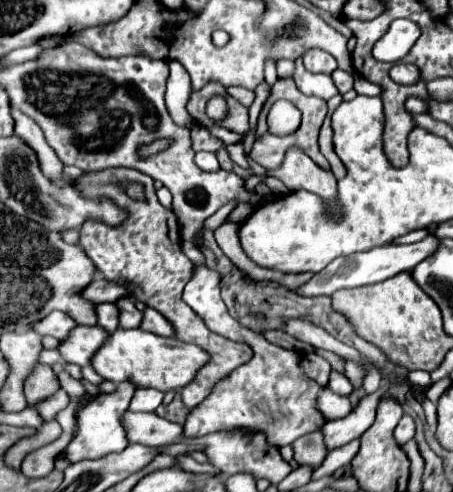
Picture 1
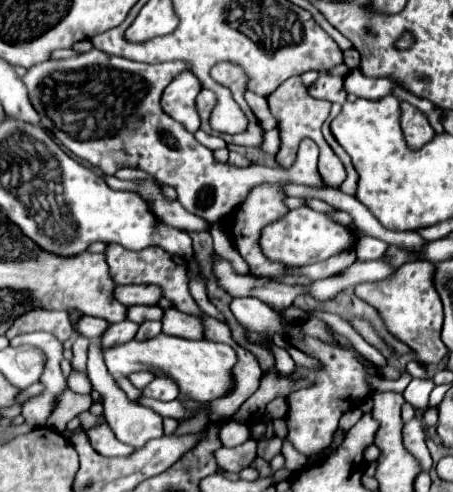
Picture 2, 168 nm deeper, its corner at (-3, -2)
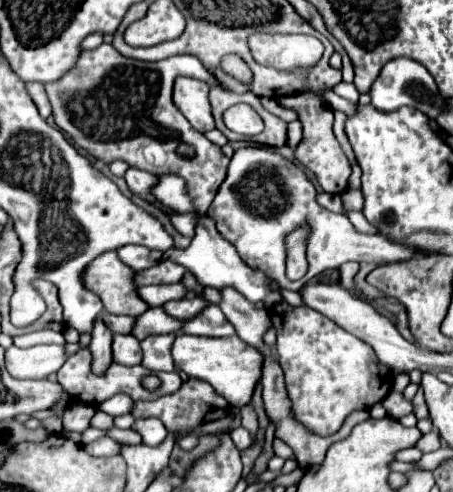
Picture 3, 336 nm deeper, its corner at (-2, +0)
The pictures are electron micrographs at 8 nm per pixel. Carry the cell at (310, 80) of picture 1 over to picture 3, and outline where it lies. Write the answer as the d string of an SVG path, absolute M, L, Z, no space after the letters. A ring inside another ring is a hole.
M338 82L338 84L336 84L332 90L334 90L338 96L346 98L348 102L358 102L360 92L356 90L356 86L354 86L354 84L348 84L348 82Z

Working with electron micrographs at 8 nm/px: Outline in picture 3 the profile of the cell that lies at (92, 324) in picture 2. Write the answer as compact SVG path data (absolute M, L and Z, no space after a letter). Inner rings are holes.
M102 314L102 322L114 332L114 334L130 334L130 326L134 324L134 318L130 316L112 316L112 314Z

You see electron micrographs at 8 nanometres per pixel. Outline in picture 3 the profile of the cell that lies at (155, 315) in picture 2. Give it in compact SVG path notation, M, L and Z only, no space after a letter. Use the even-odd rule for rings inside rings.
M192 298L192 300L170 300L166 304L162 304L164 312L172 318L178 320L186 320L192 318L194 314L198 314L198 310L202 310L202 306L206 306L206 302L202 298Z

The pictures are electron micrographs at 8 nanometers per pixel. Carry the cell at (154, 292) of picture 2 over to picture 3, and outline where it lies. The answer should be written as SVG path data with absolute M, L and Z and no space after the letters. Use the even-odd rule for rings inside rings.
M160 284L160 286L142 286L136 292L148 306L160 306L162 302L184 298L188 290L178 284Z

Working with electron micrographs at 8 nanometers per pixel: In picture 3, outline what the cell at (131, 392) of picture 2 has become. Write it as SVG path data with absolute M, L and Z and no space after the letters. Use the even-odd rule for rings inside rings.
M188 378L182 388L174 394L168 394L168 396L160 396L156 400L134 400L134 406L132 406L132 416L134 418L158 418L162 420L162 424L168 428L168 430L178 430L178 432L186 432L186 430L192 430L204 422L212 422L212 420L218 420L218 418L224 418L226 412L228 412L228 404L224 398L216 396L216 392L212 390L210 384L202 382L202 380L196 380L196 378Z

